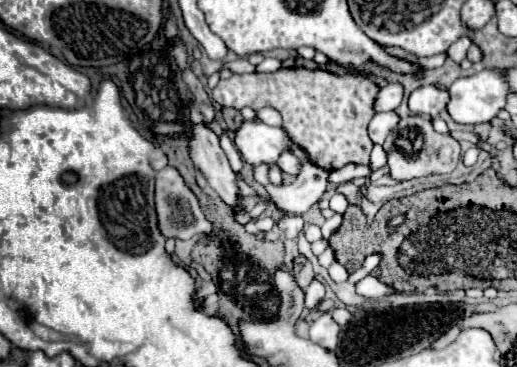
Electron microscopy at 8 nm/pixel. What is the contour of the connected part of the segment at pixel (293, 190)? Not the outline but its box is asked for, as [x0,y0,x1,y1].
[253,162,329,214]

